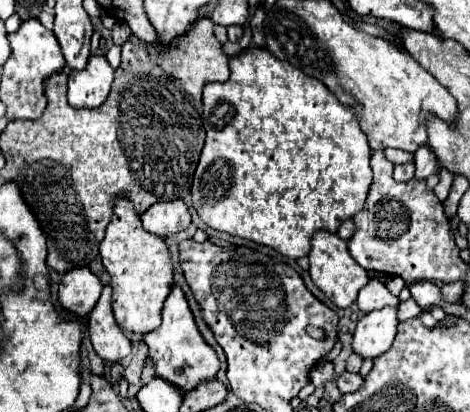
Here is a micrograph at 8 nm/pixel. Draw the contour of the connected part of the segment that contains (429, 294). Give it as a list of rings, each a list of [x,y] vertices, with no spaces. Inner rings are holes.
[[[431,281],[413,283],[413,285],[409,285],[409,291],[411,291],[411,297],[415,299],[415,303],[419,307],[427,307],[427,305],[433,305],[433,303],[443,301],[439,287],[435,283],[431,283]]]

